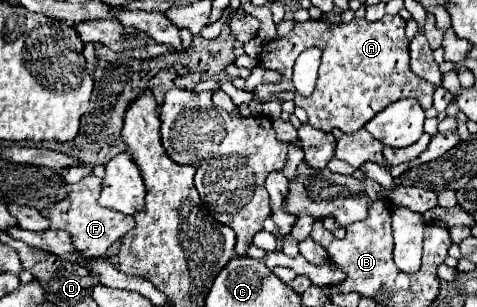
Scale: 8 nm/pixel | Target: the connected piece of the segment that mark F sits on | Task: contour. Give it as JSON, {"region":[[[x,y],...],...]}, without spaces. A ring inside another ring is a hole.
{"region":[[[90,175],[90,177],[82,179],[82,181],[76,183],[76,185],[68,185],[70,195],[68,195],[64,201],[60,201],[60,203],[56,203],[56,205],[52,205],[52,207],[48,207],[48,209],[42,211],[42,215],[44,215],[46,219],[50,219],[50,223],[52,223],[50,227],[52,227],[52,229],[68,231],[68,233],[72,235],[74,247],[76,247],[82,255],[94,257],[94,259],[104,257],[104,253],[136,225],[136,223],[134,223],[134,217],[122,215],[122,213],[118,213],[118,211],[100,207],[100,203],[98,203],[100,183],[102,183],[102,181],[100,181],[98,177]]]}

